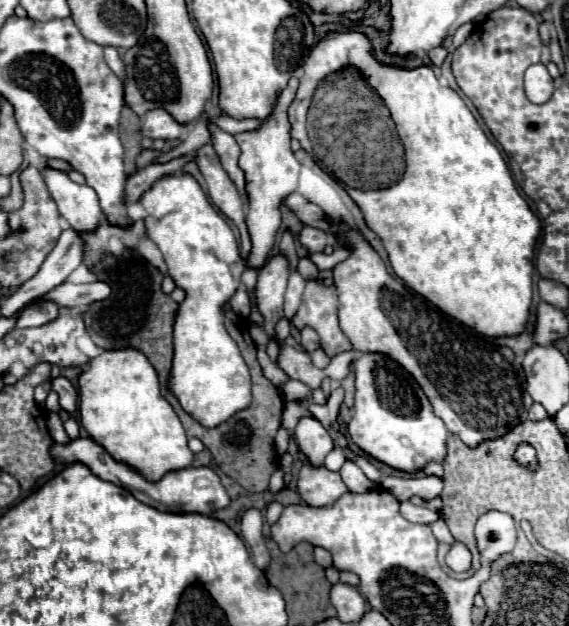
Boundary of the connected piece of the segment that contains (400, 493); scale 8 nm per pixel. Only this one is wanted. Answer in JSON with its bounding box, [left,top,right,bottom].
[382,475,444,501]

